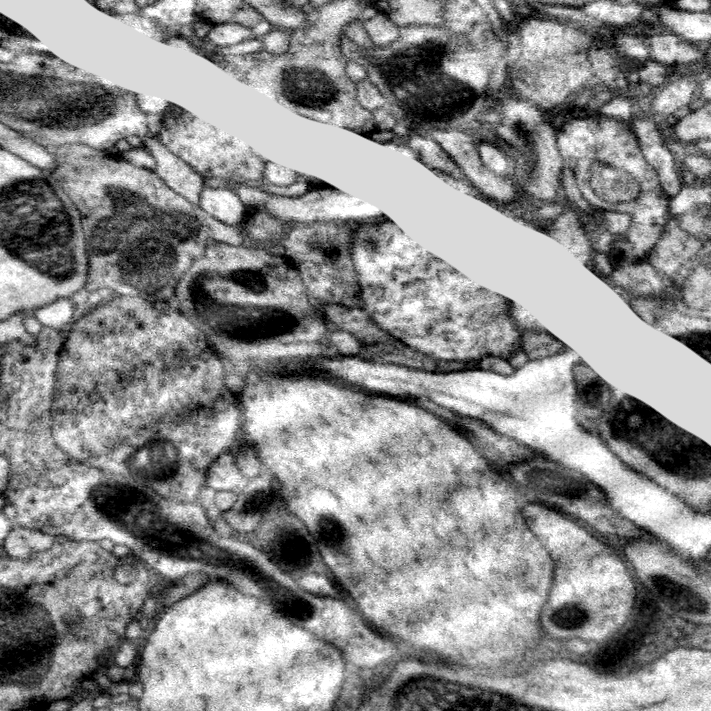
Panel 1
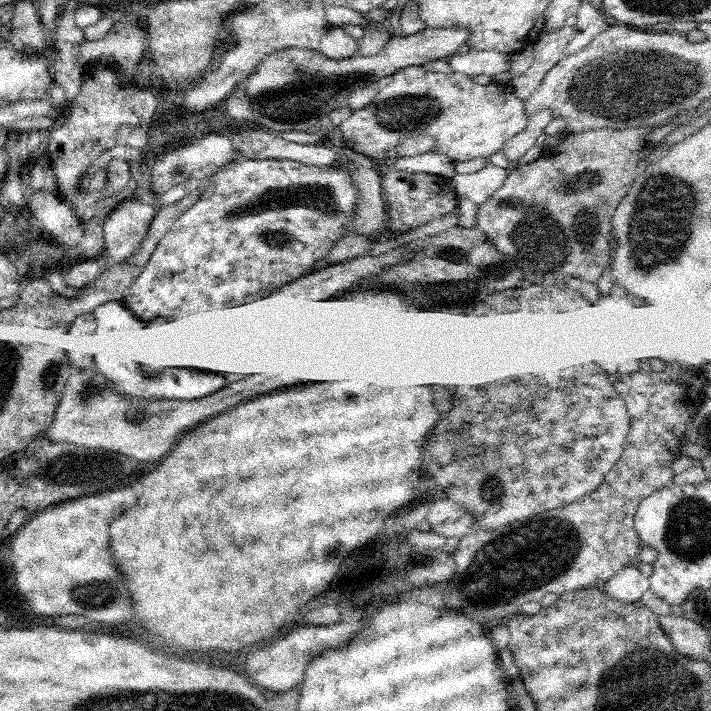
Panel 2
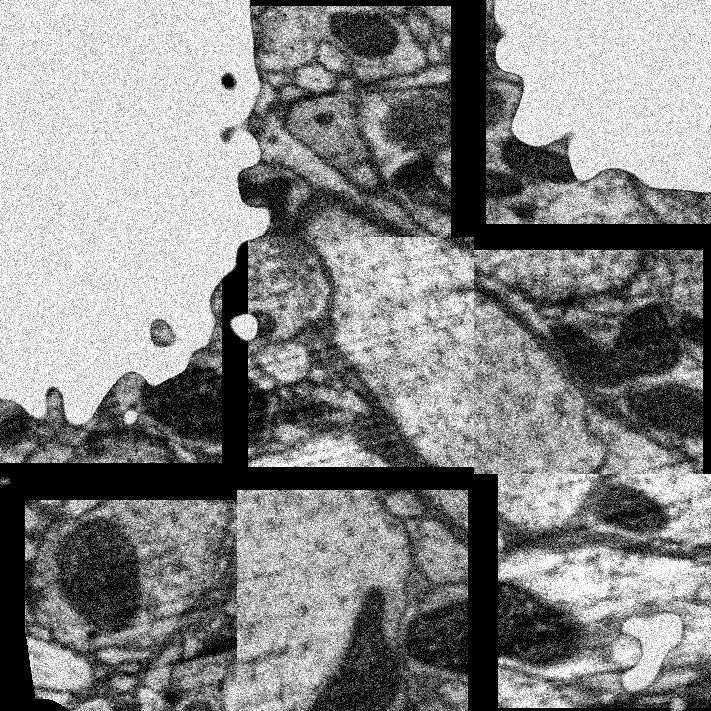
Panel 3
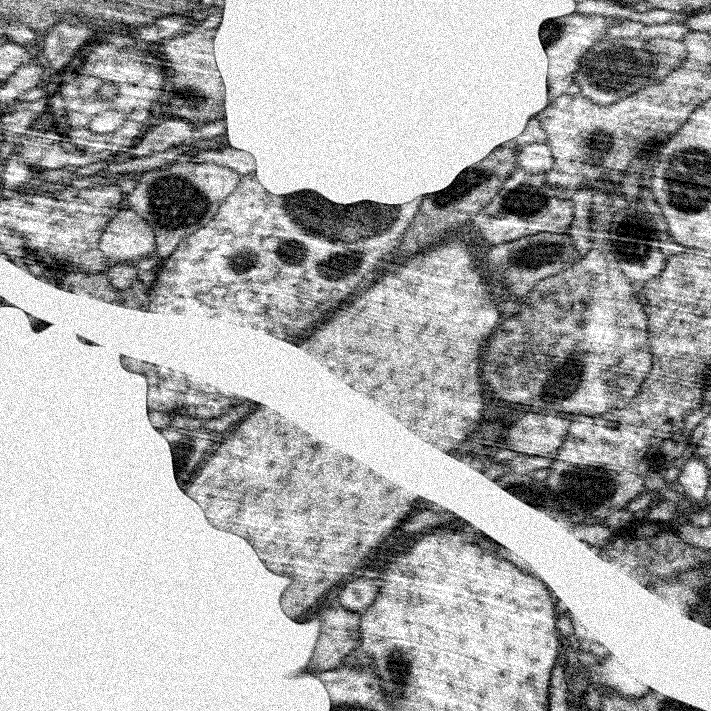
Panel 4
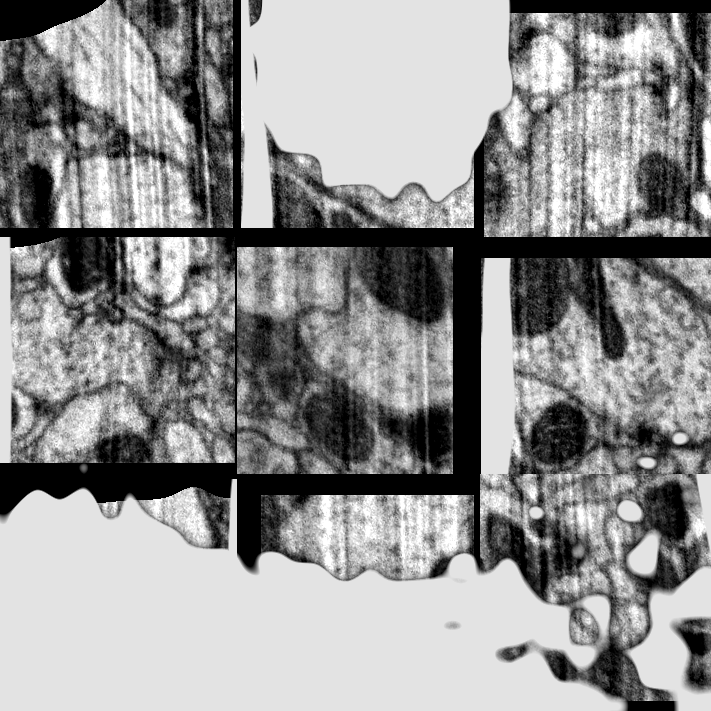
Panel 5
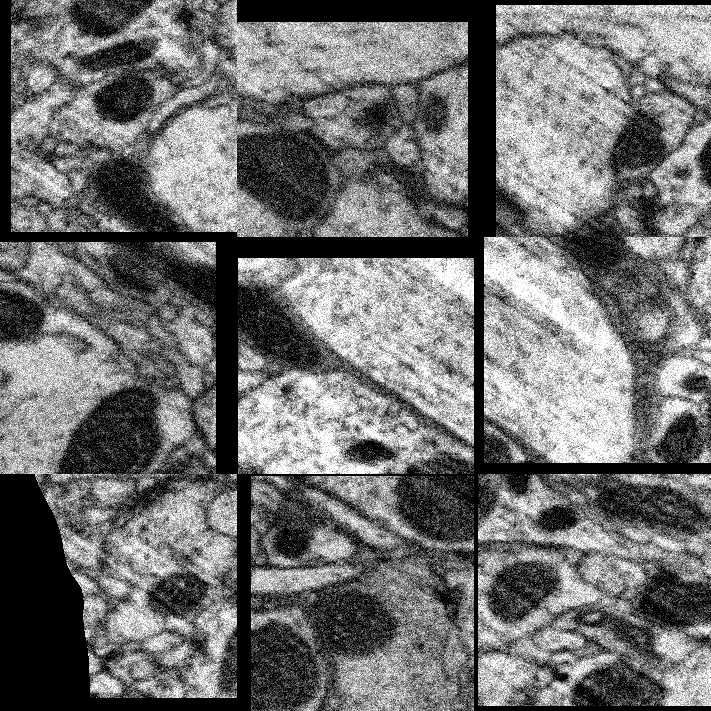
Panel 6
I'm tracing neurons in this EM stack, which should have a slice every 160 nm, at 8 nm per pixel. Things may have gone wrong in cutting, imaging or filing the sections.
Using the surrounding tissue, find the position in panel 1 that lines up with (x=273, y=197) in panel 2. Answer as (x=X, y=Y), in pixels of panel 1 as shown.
(x=404, y=258)

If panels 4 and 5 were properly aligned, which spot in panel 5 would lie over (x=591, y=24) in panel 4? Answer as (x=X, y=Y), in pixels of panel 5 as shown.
(x=494, y=511)

